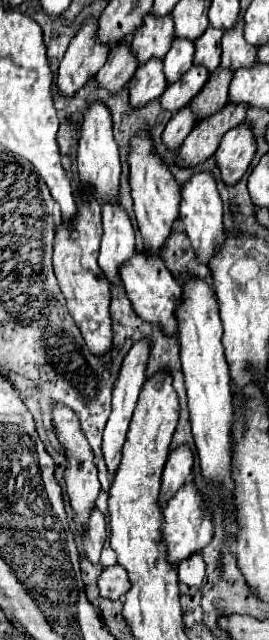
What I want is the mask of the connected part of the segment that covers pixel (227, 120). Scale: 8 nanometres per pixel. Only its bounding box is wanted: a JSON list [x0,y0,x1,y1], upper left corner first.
[176,103,248,165]

